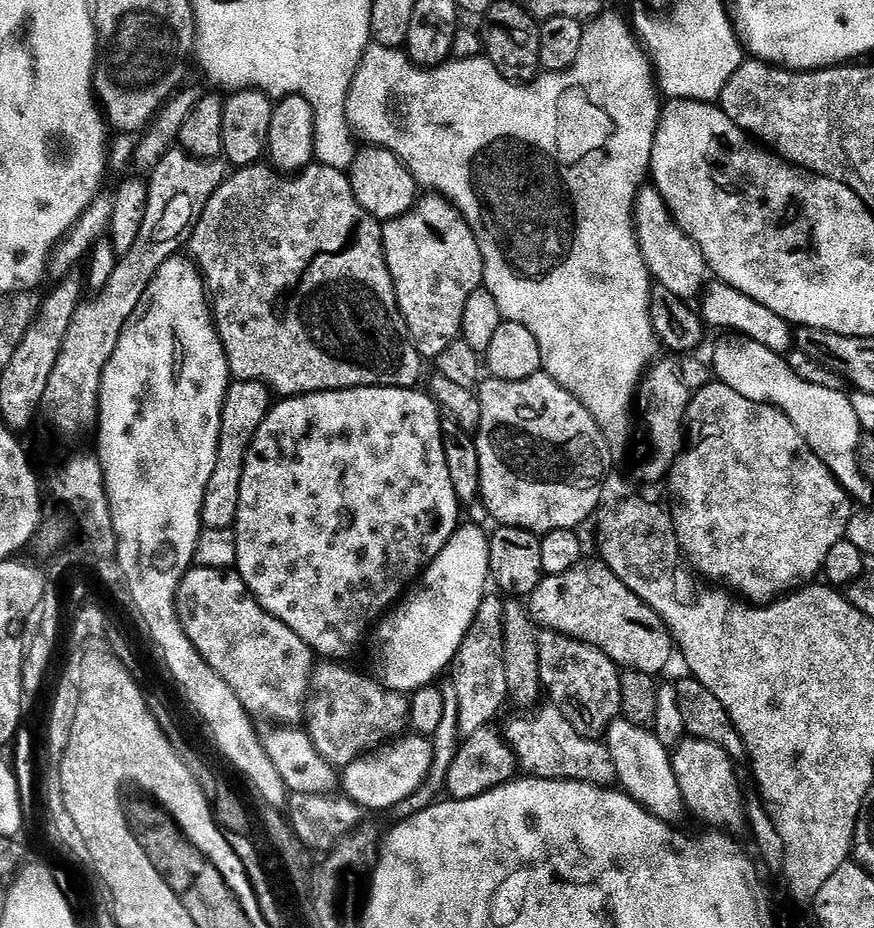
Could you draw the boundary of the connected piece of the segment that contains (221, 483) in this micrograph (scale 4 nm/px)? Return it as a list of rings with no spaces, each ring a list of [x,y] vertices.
[[[236,380],[228,385],[228,393],[222,406],[218,460],[214,462],[214,474],[210,474],[210,482],[202,498],[200,522],[204,528],[222,530],[235,525],[238,514],[238,490],[242,490],[244,459],[258,426],[268,413],[268,396],[270,397],[269,389],[258,380]]]

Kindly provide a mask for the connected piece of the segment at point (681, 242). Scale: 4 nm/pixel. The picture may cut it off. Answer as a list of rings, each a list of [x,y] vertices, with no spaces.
[[[641,186],[636,189],[636,200],[632,203],[632,229],[636,232],[636,242],[642,258],[646,262],[651,279],[666,286],[670,294],[689,302],[695,301],[703,293],[710,269],[702,250],[676,224],[670,214],[662,194],[655,186]]]

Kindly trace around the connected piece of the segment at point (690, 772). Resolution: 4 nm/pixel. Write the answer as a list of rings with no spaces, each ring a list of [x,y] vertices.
[[[685,738],[675,745],[672,752],[672,765],[674,766],[674,774],[678,778],[678,790],[682,790],[685,809],[700,814],[710,822],[718,823],[715,824],[718,826],[724,826],[720,824],[732,824],[735,820],[741,819],[742,795],[740,796],[738,792],[736,772],[732,769],[735,768],[734,761],[728,757],[726,750],[722,750],[710,742]]]

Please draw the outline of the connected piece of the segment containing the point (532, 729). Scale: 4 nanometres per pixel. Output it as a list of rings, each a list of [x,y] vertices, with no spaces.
[[[555,706],[548,708],[536,708],[533,712],[528,712],[525,716],[516,716],[513,720],[508,720],[502,728],[502,736],[507,741],[512,752],[516,755],[517,765],[524,768],[529,777],[538,780],[577,780],[587,784],[598,784],[601,786],[612,786],[617,783],[616,771],[614,770],[614,758],[610,758],[610,750],[603,739],[583,736],[566,722],[562,710]]]

